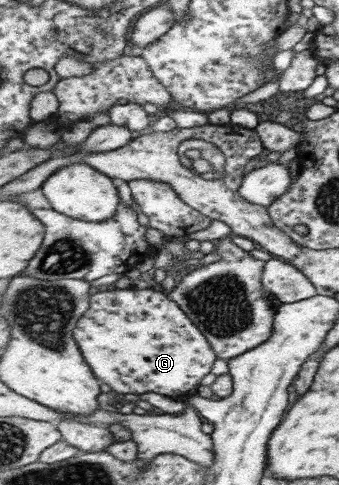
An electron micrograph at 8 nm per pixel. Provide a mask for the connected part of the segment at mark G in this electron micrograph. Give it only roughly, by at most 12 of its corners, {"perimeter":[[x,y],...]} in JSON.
{"perimeter":[[157,288],[92,295],[74,331],[102,383],[195,394],[216,349]]}

